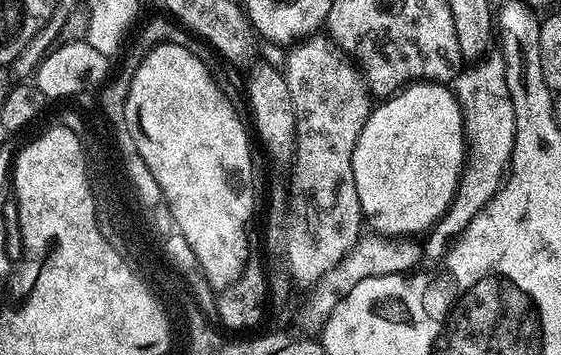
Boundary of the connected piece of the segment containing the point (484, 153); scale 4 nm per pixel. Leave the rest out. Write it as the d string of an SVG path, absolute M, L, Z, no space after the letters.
M490 52L476 63L462 68L451 88L457 98L457 106L461 109L467 152L449 210L428 230L426 237L429 238L426 239L425 245L423 244L426 258L444 258L451 242L460 237L462 231L471 223L471 219L475 219L475 215L479 215L485 204L501 190L509 163L513 159L515 107L511 103L511 91L507 91L505 61L500 52Z

